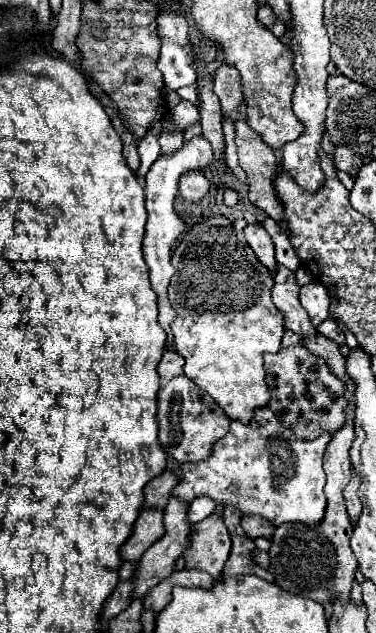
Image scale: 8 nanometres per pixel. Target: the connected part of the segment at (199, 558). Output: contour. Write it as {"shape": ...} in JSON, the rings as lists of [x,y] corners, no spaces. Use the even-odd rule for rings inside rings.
{"shape":[[[219,504],[209,518],[193,524],[191,546],[185,554],[187,568],[209,572],[213,578],[221,578],[231,550],[231,536],[223,522],[223,508],[225,506]]]}

